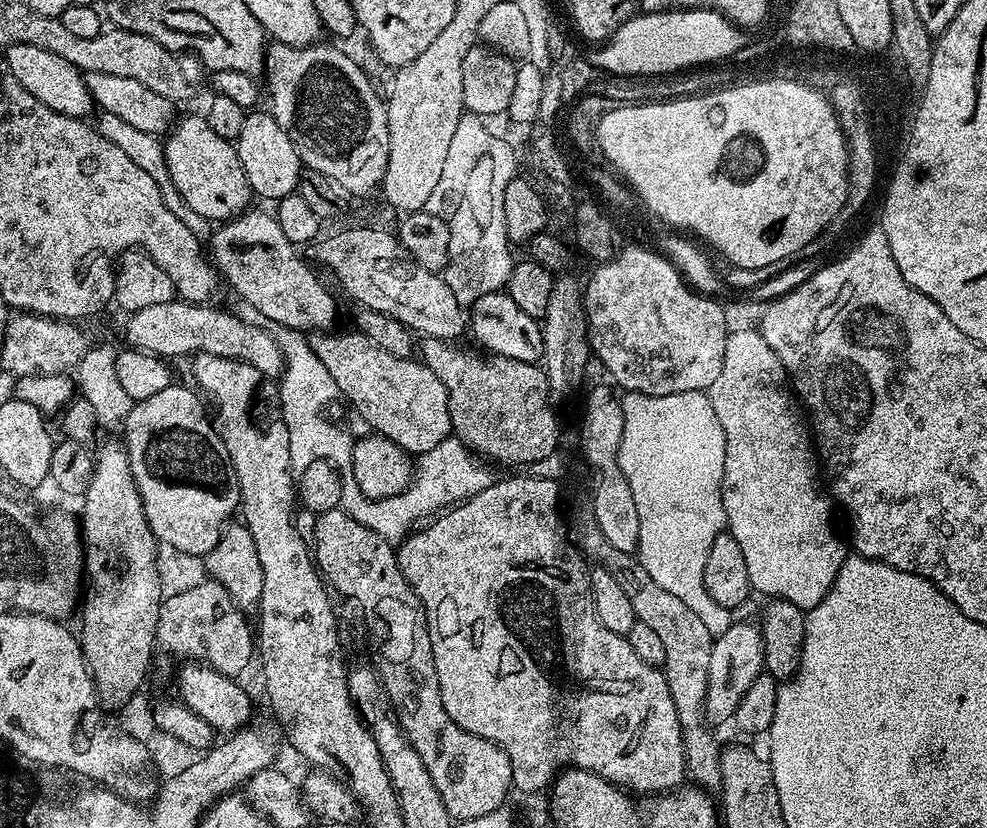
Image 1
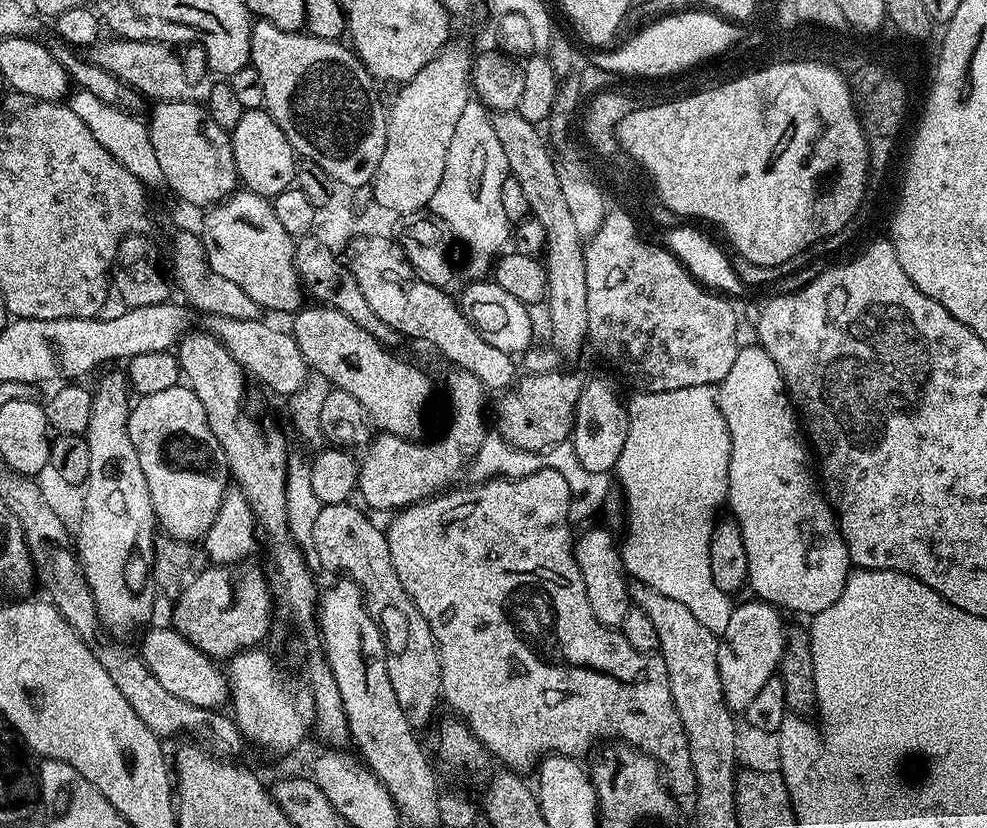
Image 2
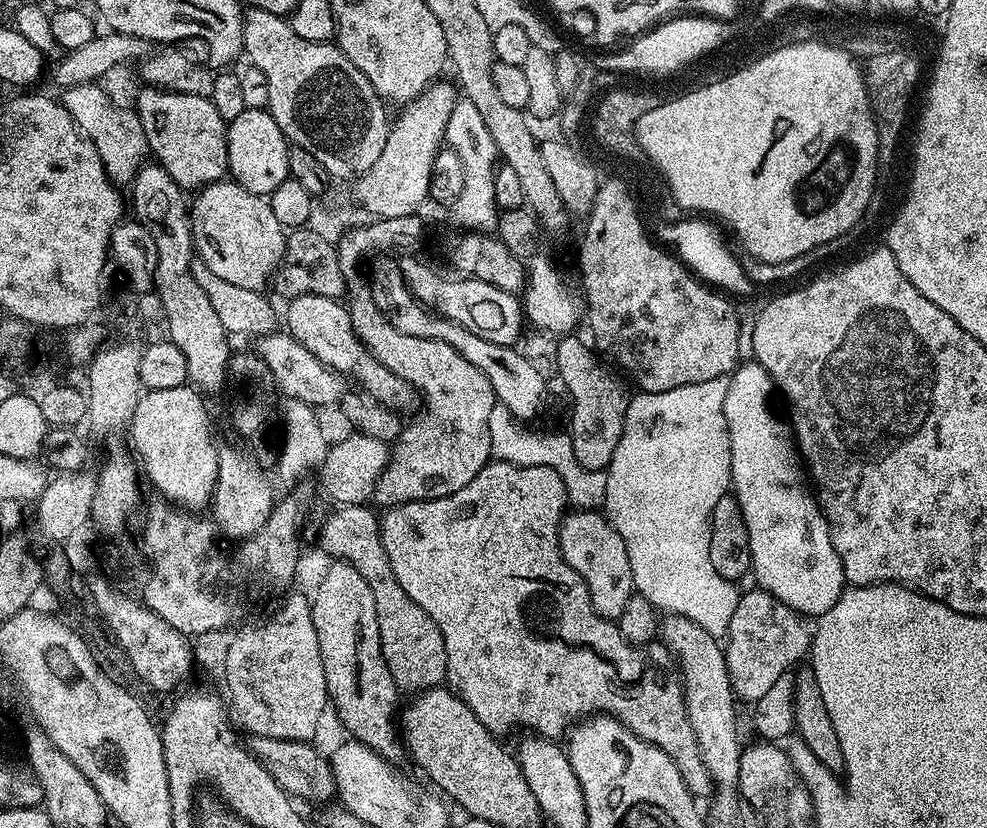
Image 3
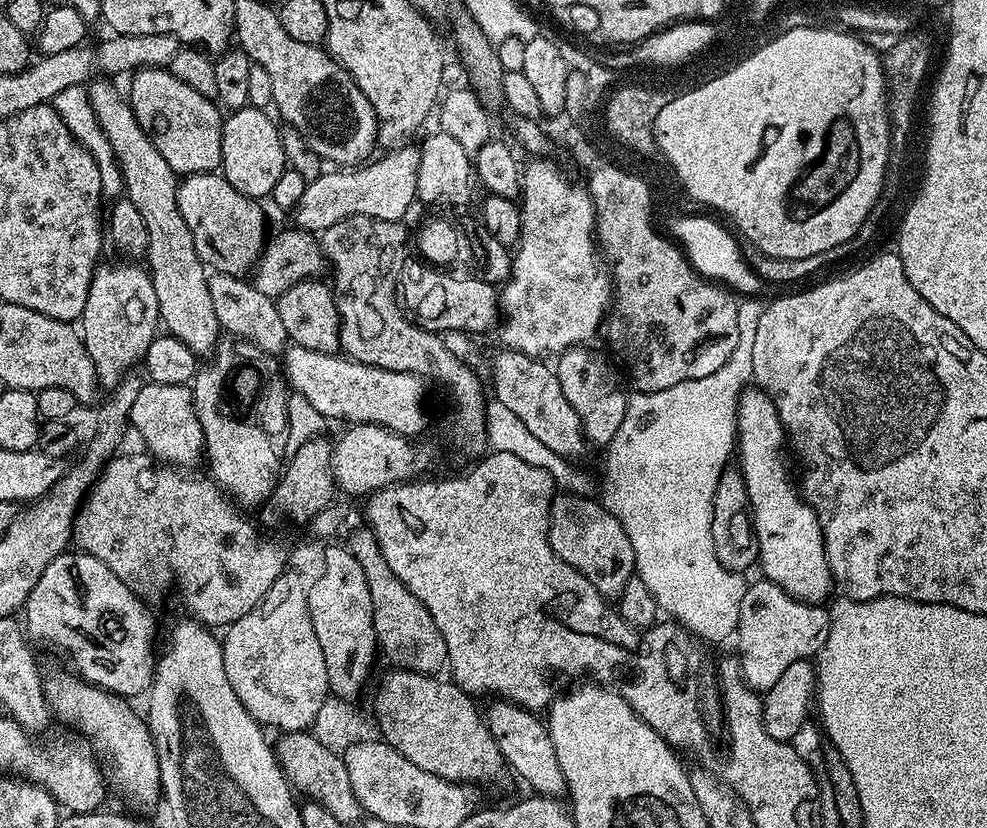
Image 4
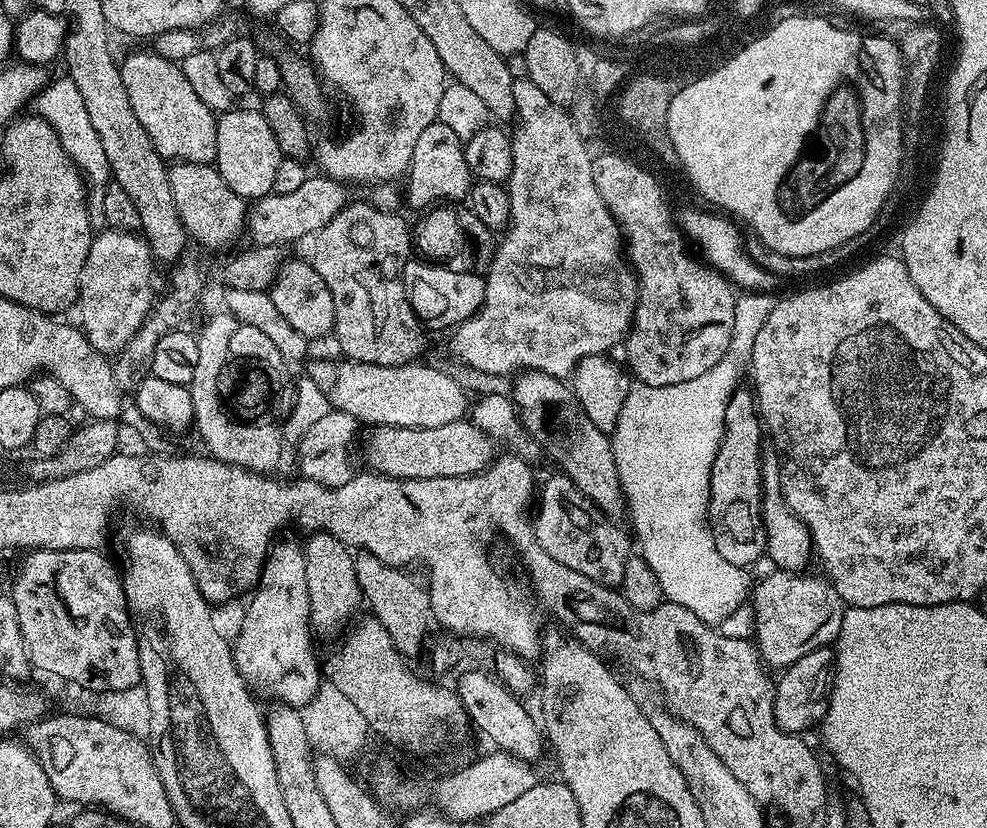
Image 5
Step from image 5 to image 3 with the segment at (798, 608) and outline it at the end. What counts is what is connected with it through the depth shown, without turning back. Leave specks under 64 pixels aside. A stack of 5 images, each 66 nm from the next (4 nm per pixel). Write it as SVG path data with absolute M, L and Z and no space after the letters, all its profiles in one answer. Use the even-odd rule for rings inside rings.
M745 591L738 606L734 606L734 618L730 618L723 645L732 690L740 702L762 698L778 678L789 675L803 661L800 659L809 655L812 646L812 632L800 613L775 600L769 592L755 591Z

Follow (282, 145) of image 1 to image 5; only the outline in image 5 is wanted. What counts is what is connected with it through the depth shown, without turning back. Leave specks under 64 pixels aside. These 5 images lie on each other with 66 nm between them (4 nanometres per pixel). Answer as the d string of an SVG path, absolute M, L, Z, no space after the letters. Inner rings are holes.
M234 106L229 112L219 113L216 117L216 137L218 150L214 167L222 176L222 182L226 182L235 194L247 202L273 195L274 177L278 175L282 157L263 111Z

